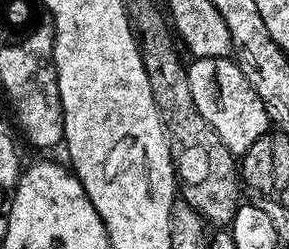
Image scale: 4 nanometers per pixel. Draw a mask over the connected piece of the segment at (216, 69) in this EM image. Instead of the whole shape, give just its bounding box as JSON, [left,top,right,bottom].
[187,58,269,156]

